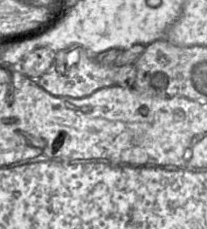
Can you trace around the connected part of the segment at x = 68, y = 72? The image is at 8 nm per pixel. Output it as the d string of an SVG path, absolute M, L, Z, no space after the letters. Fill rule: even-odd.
M72 45L56 52L51 67L38 79L40 87L53 96L83 98L95 91L115 84L117 73L115 65L102 65L96 61L96 55L90 54L79 45Z

